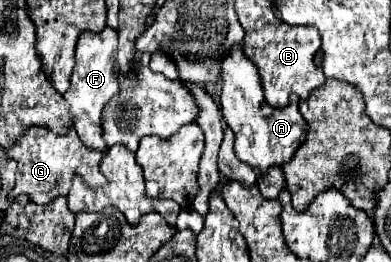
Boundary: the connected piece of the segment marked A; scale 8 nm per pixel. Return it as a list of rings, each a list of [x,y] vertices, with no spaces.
[[[236,43],[234,47],[230,47],[228,55],[222,59],[220,69],[222,69],[220,105],[226,123],[236,133],[236,143],[234,143],[236,157],[248,163],[258,173],[264,173],[272,165],[284,165],[286,161],[290,161],[306,135],[306,123],[300,115],[298,96],[292,94],[290,103],[286,107],[268,105],[262,95],[258,69],[244,55],[244,43]]]

